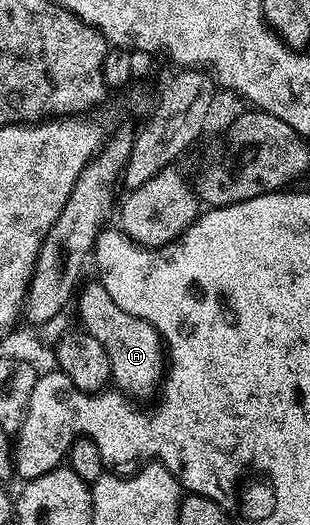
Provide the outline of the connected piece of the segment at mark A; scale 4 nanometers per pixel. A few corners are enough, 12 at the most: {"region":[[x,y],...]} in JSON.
{"region":[[98,282],[77,292],[82,331],[105,346],[114,387],[154,397],[165,345]]}

